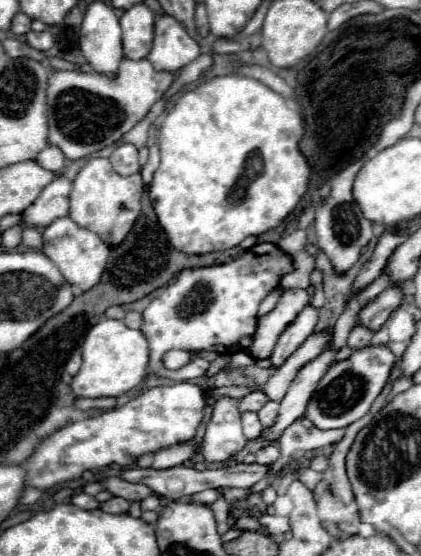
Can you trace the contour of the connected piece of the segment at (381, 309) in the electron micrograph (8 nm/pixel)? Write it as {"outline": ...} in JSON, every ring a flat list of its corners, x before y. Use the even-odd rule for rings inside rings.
{"outline":[[397,286,383,290,373,302,369,302,361,308,361,312,357,314,357,324,377,332,385,324,385,320,391,316,391,312,395,312,399,308,401,298,403,298,403,290]]}

